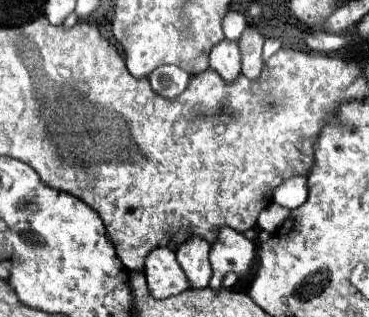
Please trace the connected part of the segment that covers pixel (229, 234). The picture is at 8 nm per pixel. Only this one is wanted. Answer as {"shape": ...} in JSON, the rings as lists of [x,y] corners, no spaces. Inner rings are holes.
{"shape":[[[222,227],[210,249],[210,265],[212,265],[210,287],[220,289],[224,275],[230,271],[246,275],[252,265],[254,251],[256,251],[254,241],[246,239],[232,227]]]}

